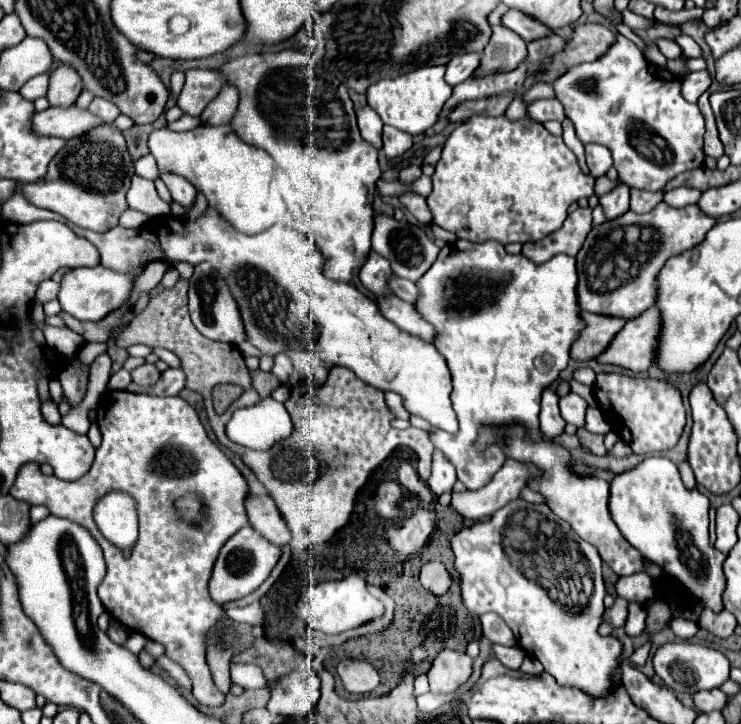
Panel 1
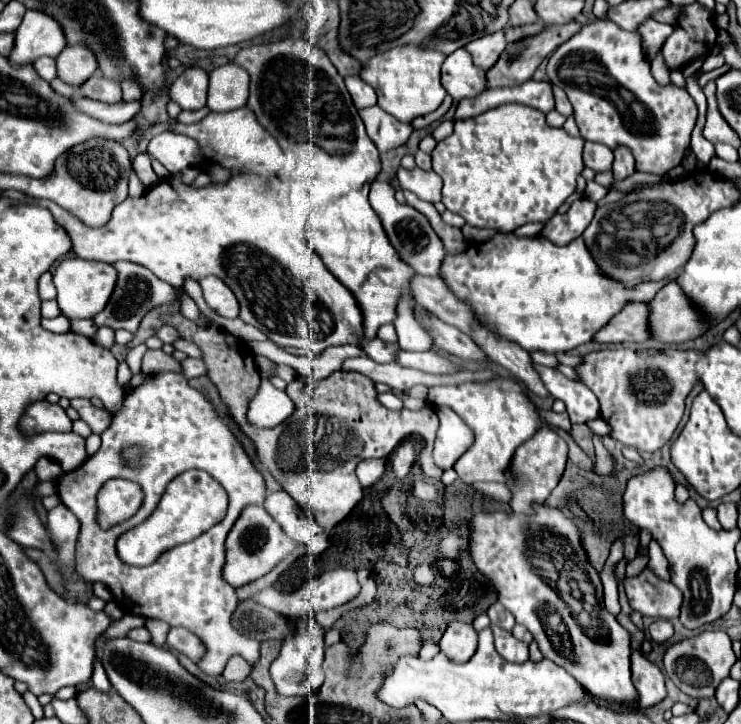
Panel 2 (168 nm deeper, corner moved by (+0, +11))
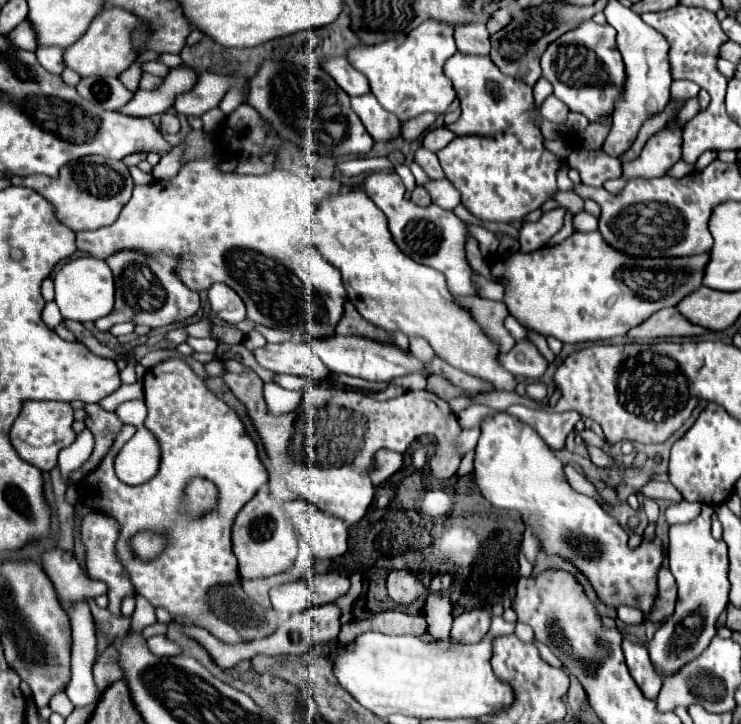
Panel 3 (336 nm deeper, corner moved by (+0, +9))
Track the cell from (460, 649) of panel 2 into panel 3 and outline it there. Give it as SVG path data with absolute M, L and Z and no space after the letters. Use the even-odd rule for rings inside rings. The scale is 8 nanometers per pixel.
M472 609L454 619L450 637L460 643L478 643L490 627L490 609Z

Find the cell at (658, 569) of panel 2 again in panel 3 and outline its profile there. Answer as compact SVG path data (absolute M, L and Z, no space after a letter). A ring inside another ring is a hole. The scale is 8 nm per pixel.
M682 501L682 503L674 503L666 509L666 519L670 525L674 523L688 523L695 519L701 512L701 503L688 503L688 501Z

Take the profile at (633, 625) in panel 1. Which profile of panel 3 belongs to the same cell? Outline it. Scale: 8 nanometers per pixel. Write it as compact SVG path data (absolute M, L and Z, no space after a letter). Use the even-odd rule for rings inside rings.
M662 567L658 573L658 597L656 607L652 609L652 615L648 615L650 621L662 621L664 617L672 615L676 605L676 583L668 567Z

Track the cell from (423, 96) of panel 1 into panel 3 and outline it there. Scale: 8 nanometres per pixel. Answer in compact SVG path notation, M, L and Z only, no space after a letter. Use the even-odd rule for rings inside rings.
M426 19L420 27L412 29L400 39L390 39L372 47L350 47L346 59L354 69L364 73L370 83L370 91L376 95L378 103L394 113L400 121L412 119L422 113L446 113L456 97L452 81L444 75L444 63L456 53L454 29L448 23L436 23L436 19Z

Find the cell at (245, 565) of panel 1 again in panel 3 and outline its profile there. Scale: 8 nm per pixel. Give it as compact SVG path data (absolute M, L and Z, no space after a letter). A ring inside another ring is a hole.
M262 487L236 515L232 527L232 549L238 557L238 575L242 579L270 577L294 565L298 555L298 535L288 523L282 505L270 497L268 487Z

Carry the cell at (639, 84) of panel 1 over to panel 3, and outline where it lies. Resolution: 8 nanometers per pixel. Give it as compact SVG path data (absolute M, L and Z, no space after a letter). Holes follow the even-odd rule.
M594 21L582 23L548 45L542 55L542 71L554 87L554 95L564 101L570 111L586 115L590 123L612 115L614 101L620 97L624 85L624 63L616 45L616 29Z

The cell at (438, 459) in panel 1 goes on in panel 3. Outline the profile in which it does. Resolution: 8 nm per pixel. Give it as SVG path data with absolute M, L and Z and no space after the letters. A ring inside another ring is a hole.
M474 427L474 429L462 429L456 447L458 447L460 453L464 455L464 453L468 453L468 451L472 451L472 449L476 447L478 437L480 437L480 429L478 429L478 427Z

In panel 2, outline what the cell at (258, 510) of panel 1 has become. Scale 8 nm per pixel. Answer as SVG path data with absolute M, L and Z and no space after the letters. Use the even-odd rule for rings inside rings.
M286 491L268 493L262 507L272 515L272 519L284 529L290 539L306 545L310 553L320 555L328 547L326 531L318 527L318 523L312 521L312 517L304 513Z

